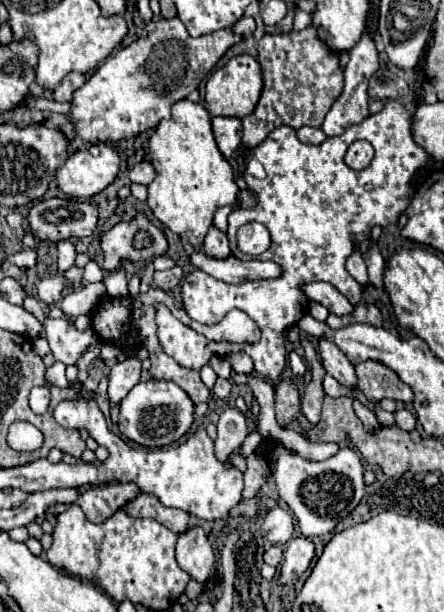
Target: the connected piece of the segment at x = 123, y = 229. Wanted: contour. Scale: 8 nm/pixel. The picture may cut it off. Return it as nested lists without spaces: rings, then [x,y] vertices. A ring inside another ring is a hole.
[[[139,213],[131,223],[117,223],[113,229],[103,233],[103,253],[105,253],[105,263],[103,263],[102,268],[105,271],[113,271],[121,265],[121,261],[145,261],[149,257],[157,257],[157,255],[167,253],[167,239],[155,225],[149,223],[149,219],[145,215]],[[137,231],[147,231],[149,235],[153,235],[153,247],[145,247],[145,245],[149,245],[149,237],[145,233],[137,235]]]

